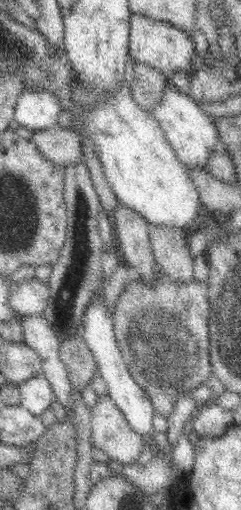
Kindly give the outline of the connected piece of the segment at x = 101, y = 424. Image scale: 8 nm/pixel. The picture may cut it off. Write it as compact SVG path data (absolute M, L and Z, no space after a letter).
M108 395L99 398L90 411L95 449L105 451L110 459L122 464L135 464L147 445L145 436L133 430L125 414Z

